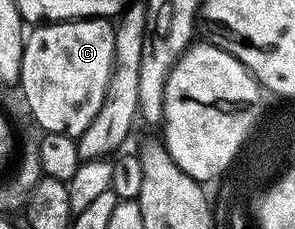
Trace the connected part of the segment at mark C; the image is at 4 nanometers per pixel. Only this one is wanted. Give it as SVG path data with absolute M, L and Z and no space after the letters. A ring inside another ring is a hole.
M77 18L44 22L33 28L24 37L19 91L24 91L28 112L40 130L79 137L81 125L72 124L72 119L91 98L92 91L108 82L114 62L115 27L104 18Z

